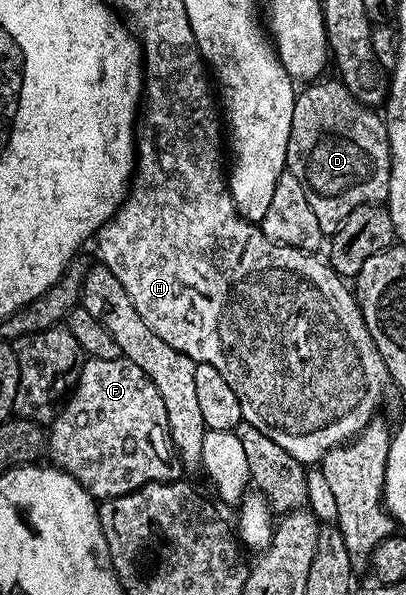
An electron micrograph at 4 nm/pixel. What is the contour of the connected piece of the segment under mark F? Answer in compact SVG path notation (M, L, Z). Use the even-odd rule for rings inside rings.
M89 358L82 363L77 384L60 405L52 424L48 425L47 452L50 457L53 455L52 463L56 467L71 474L71 478L79 481L98 501L108 500L110 496L122 496L145 484L167 484L183 476L183 465L177 459L173 440L169 437L167 406L163 406L163 398L159 398L159 390L155 390L151 378L147 378L139 366L124 358Z

